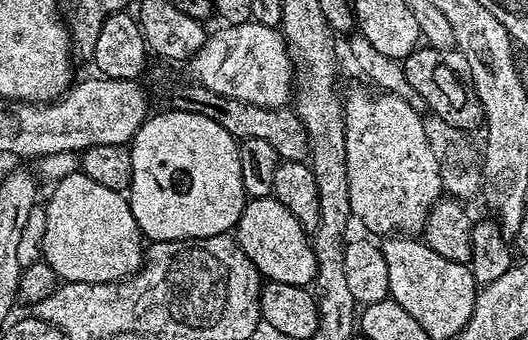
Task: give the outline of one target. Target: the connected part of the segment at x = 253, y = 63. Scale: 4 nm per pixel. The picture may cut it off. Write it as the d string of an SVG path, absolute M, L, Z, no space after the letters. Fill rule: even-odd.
M253 19L239 25L226 25L219 33L211 32L207 36L204 47L190 58L188 68L197 84L216 91L216 95L269 109L291 104L295 70L281 28Z

